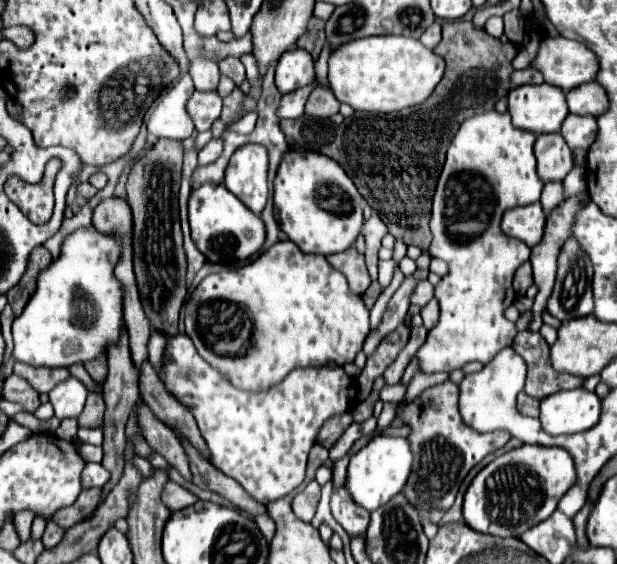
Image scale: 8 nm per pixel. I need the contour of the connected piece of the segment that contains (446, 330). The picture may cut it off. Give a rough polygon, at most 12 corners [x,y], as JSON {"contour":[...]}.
{"contour":[[465,120],[433,196],[429,254],[449,264],[421,372],[487,364],[531,248],[505,210],[545,184],[533,132]]}

